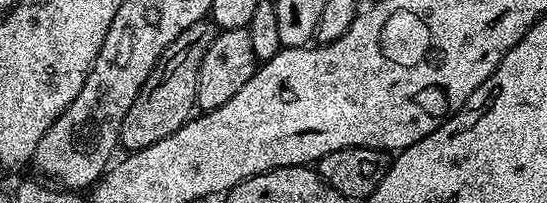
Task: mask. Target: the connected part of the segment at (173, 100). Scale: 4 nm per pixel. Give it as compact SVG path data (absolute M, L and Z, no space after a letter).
M206 19L187 27L175 43L163 51L157 60L157 66L143 83L135 103L123 115L119 145L122 150L136 151L146 149L159 139L167 139L167 135L177 133L186 121L194 116L197 109L197 84L199 83L199 67L203 63L203 55L207 55L207 47L217 38L219 30L212 20Z

